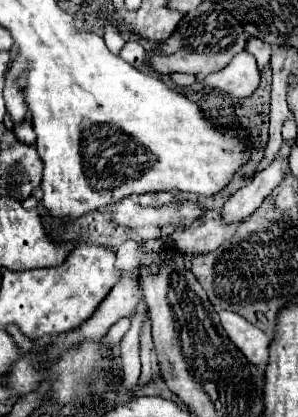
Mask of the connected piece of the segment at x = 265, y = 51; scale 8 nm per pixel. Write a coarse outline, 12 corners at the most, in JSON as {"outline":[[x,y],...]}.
{"outline":[[250,38],[246,50],[256,58],[260,72],[270,64],[272,48]]}

